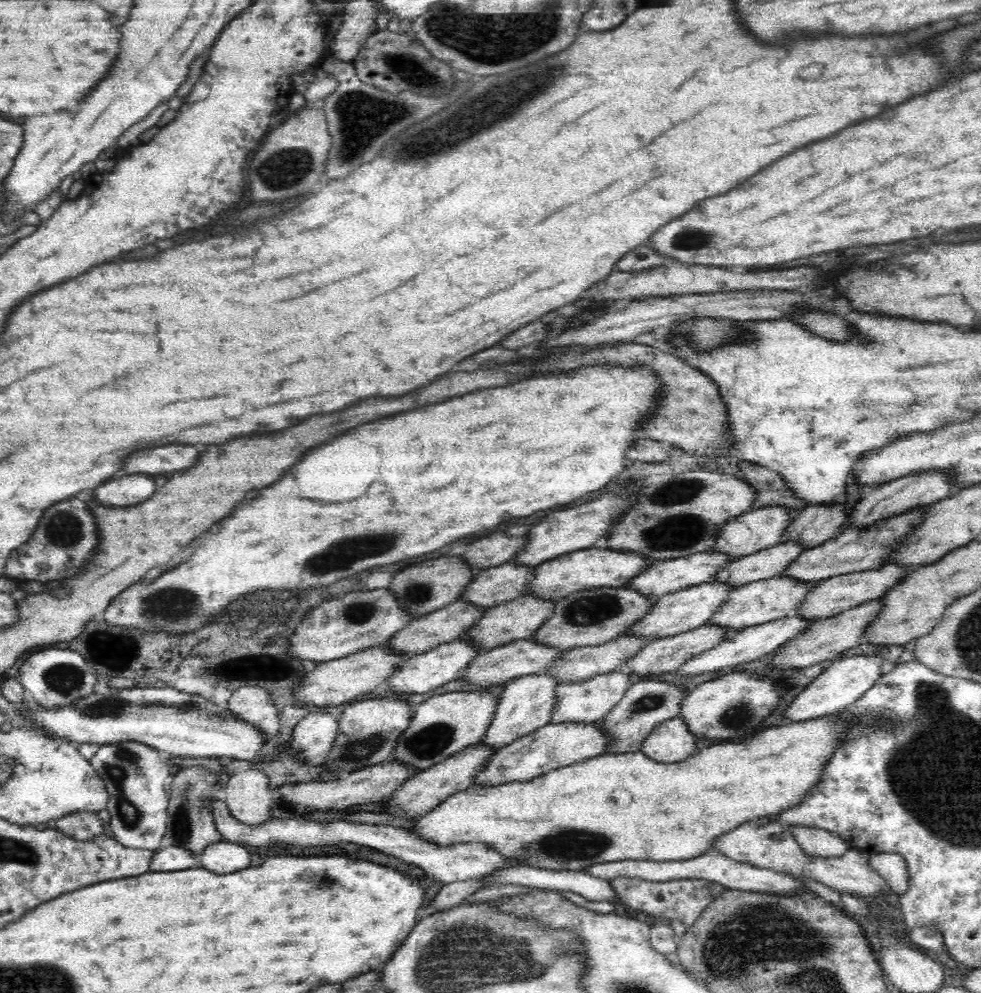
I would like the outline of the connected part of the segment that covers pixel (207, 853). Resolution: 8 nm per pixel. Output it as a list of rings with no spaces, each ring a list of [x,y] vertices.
[[[224,840],[209,844],[198,859],[200,866],[216,874],[236,872],[250,866],[248,849],[238,843]]]

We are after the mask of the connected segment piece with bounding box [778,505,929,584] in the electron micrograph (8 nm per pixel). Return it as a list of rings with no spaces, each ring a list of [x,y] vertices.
[[[917,507],[910,510],[905,515],[899,515],[895,519],[886,522],[880,522],[872,528],[866,530],[864,534],[859,534],[858,530],[841,530],[836,538],[828,540],[821,547],[815,547],[810,550],[804,550],[797,560],[790,563],[790,566],[779,573],[779,578],[794,579],[800,583],[817,583],[833,576],[849,575],[854,572],[864,572],[874,570],[881,566],[881,562],[892,552],[892,546],[896,544],[900,537],[911,531],[912,526],[917,527],[923,520],[927,508]]]

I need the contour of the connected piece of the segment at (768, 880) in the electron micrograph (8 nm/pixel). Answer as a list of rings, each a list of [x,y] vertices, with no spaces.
[[[710,849],[706,854],[701,854],[688,860],[666,860],[664,862],[653,860],[617,860],[614,862],[601,862],[590,865],[587,869],[592,876],[602,880],[614,880],[614,878],[641,878],[652,882],[670,882],[670,880],[709,880],[712,883],[721,884],[727,889],[736,889],[750,892],[767,892],[794,894],[800,889],[807,889],[804,882],[797,877],[786,876],[784,872],[776,872],[769,868],[762,868],[748,862],[736,861],[716,849]]]

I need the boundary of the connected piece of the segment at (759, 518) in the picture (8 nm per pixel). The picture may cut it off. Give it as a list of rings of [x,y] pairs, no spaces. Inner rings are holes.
[[[770,506],[752,509],[749,512],[736,516],[734,520],[726,522],[717,532],[716,544],[712,551],[728,555],[732,559],[740,559],[744,556],[777,546],[784,542],[783,534],[787,525],[797,514],[782,506]]]

